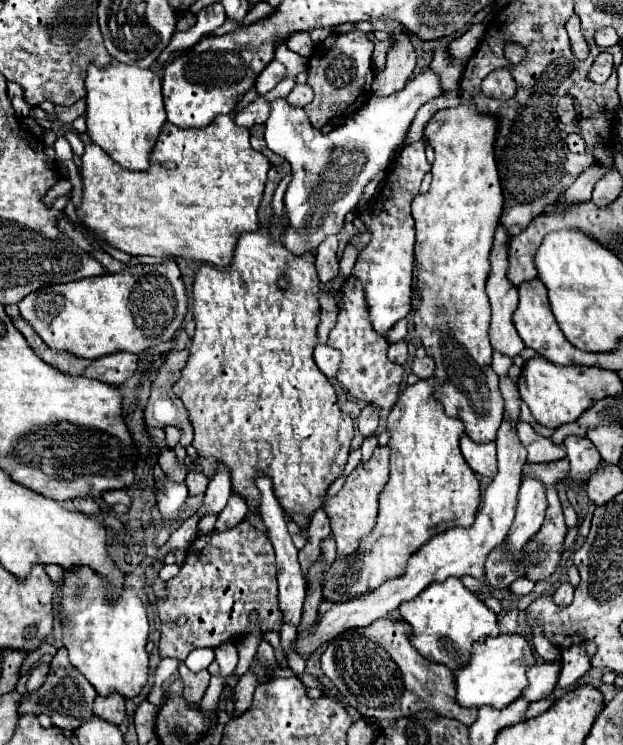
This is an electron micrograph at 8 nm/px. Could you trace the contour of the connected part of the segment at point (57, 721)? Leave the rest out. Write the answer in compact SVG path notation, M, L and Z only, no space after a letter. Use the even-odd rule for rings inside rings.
M61 647L55 655L55 659L51 661L51 671L47 675L47 681L35 689L35 691L29 691L21 697L21 703L19 703L19 715L39 715L39 713L45 713L51 717L53 725L59 727L59 729L77 729L93 711L93 699L95 699L97 691L95 687L69 663L67 659L67 651Z

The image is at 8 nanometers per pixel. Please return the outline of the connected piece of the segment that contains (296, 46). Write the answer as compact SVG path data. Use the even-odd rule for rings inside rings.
M305 31L293 33L287 37L287 47L295 53L299 53L301 57L309 57L313 53L313 41L309 39L309 35Z

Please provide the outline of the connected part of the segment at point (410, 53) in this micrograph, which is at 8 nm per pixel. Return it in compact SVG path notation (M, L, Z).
M405 31L393 35L397 45L387 53L387 65L383 71L375 75L372 83L372 93L385 97L405 87L409 75L415 69L415 51L411 41L405 37Z

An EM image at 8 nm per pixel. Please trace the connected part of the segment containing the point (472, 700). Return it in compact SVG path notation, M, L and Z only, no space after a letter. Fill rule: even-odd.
M497 635L483 643L473 643L469 663L453 671L455 679L455 701L461 707L495 707L503 709L517 699L527 683L525 671L535 665L535 653L521 635Z

